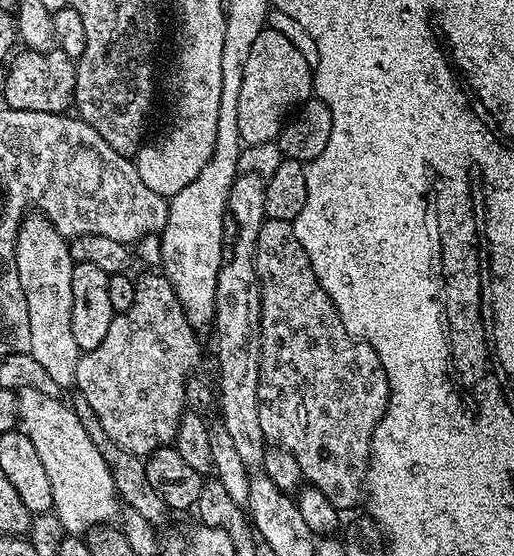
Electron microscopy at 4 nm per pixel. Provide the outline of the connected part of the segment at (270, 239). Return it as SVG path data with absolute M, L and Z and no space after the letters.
M266 218L262 228L259 229L257 277L261 286L261 375L258 377L259 425L262 426L262 431L270 444L282 447L284 451L290 451L295 457L295 461L299 461L302 476L312 486L318 487L323 493L323 497L327 497L327 501L331 501L333 507L338 509L353 507L360 499L362 502L363 488L367 483L369 469L369 446L373 440L377 422L384 417L386 409L389 408L389 378L379 361L379 353L375 353L375 349L370 343L356 339L345 328L331 297L327 297L323 285L315 277L315 269L311 265L303 245L299 245L299 237L295 237L290 220Z

